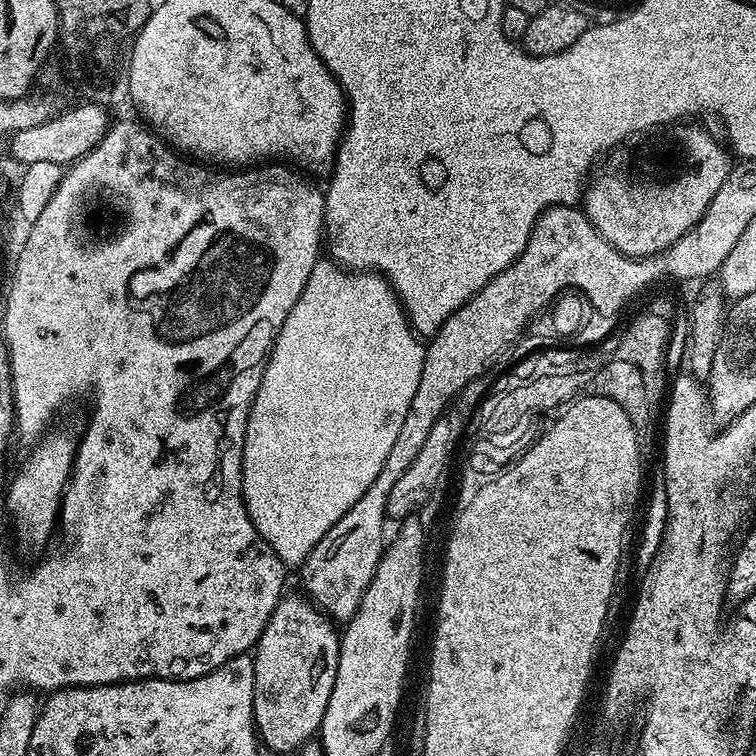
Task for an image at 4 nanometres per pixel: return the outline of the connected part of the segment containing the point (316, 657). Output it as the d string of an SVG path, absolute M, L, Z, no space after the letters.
M299 595L280 599L254 649L252 723L265 749L284 754L298 750L319 733L330 690L334 690L340 653L337 625L307 595Z

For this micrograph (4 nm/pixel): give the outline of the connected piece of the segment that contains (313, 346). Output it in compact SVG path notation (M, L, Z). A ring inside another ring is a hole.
M328 258L317 260L298 302L294 302L294 310L290 310L290 314L284 319L284 325L276 333L276 341L272 343L272 353L268 355L268 365L264 367L258 394L250 406L242 450L242 486L248 517L250 522L254 522L258 534L262 534L262 538L276 551L285 566L303 565L310 550L314 550L314 546L318 546L318 542L346 514L346 510L350 510L358 502L358 498L362 498L362 494L370 490L370 482L378 478L378 470L382 470L382 465L386 463L386 458L398 439L398 429L406 419L406 410L410 410L410 402L414 402L418 381L422 378L425 351L421 337L412 330L399 296L392 291L391 284L383 276L363 270L349 270Z

